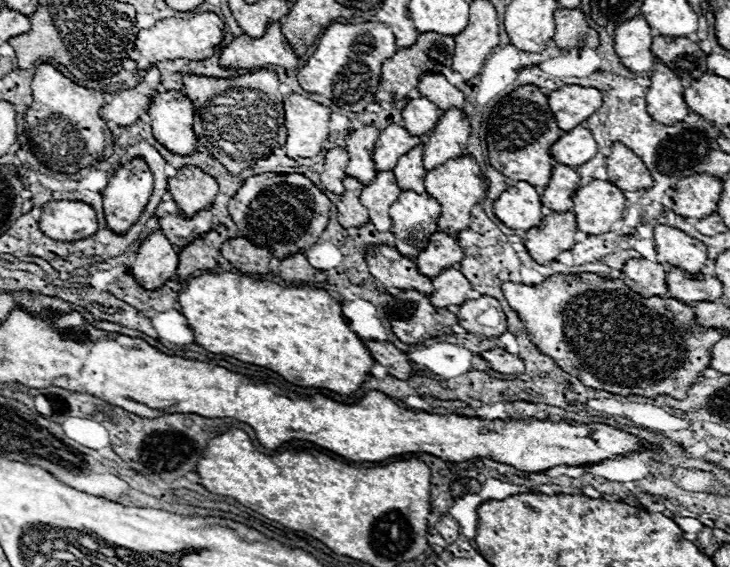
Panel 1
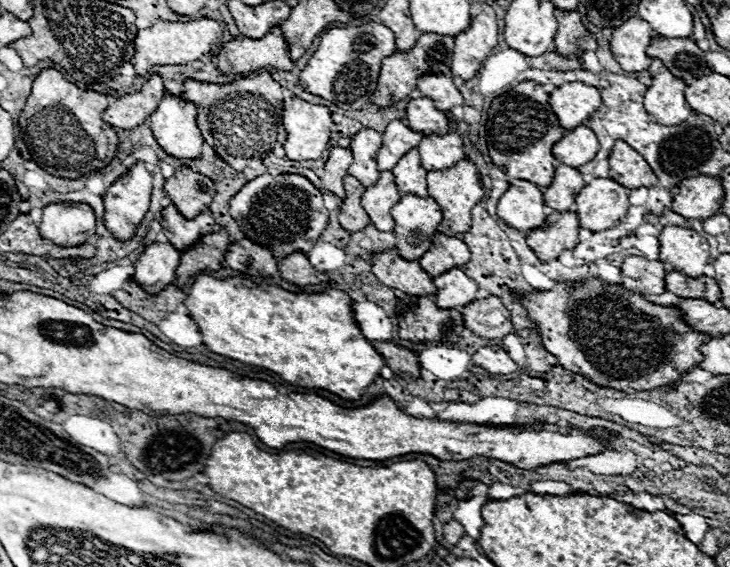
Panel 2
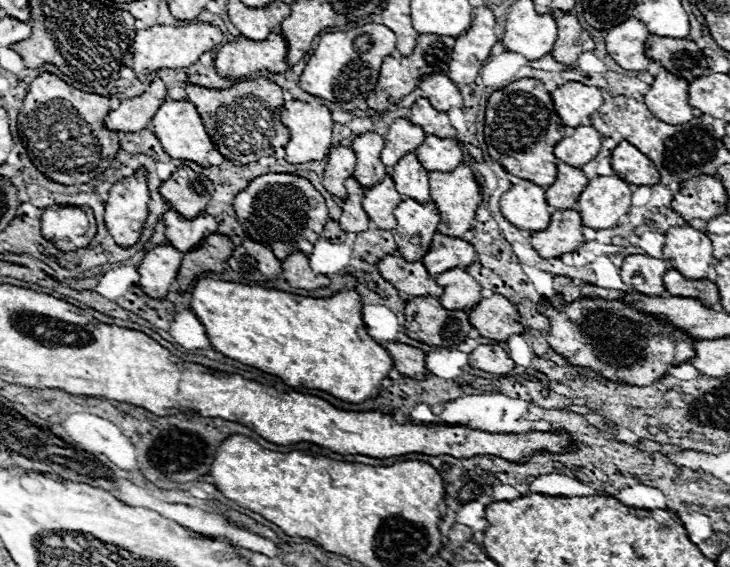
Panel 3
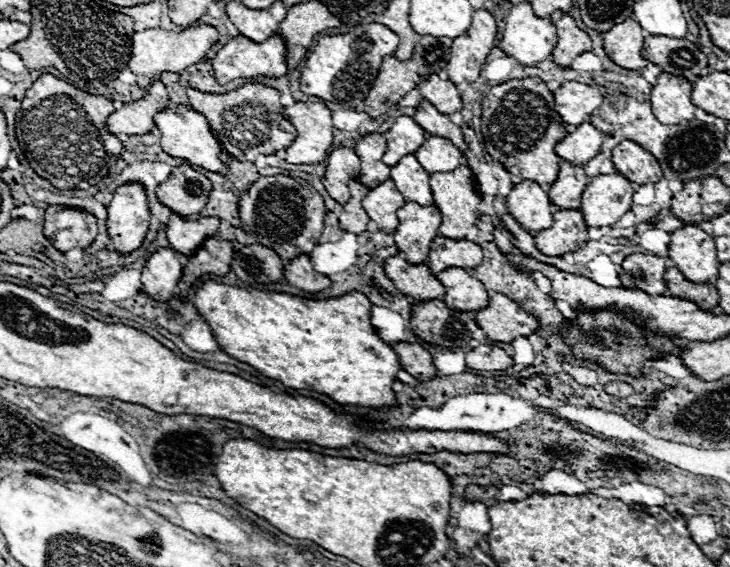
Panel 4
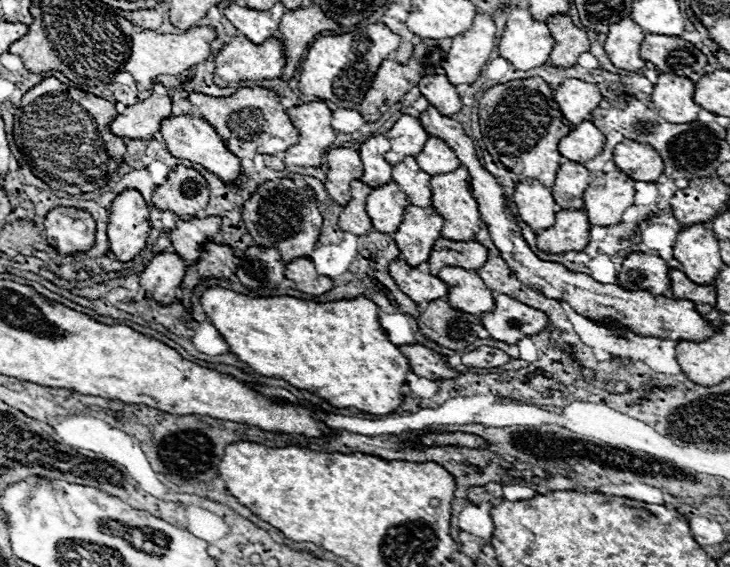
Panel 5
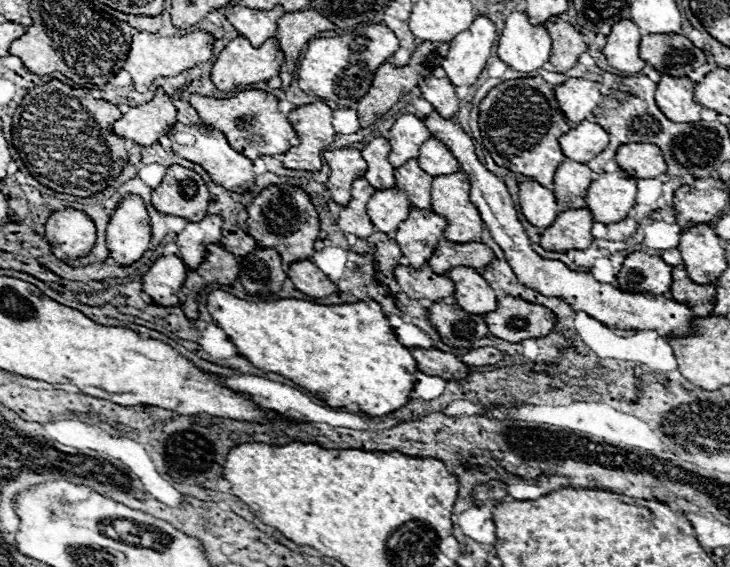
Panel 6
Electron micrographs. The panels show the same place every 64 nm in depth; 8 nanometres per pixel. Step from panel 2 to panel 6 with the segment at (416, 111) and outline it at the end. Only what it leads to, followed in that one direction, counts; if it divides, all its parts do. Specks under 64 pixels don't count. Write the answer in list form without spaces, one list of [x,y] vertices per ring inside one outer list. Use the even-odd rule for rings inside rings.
[[[432,110],[426,118],[424,124],[428,124],[428,130],[432,132],[434,138],[444,140],[448,148],[452,148],[452,154],[456,160],[460,160],[462,170],[468,174],[468,180],[472,184],[472,202],[476,204],[486,228],[490,230],[492,238],[500,248],[504,250],[504,256],[510,264],[510,268],[516,272],[516,278],[526,284],[528,288],[544,294],[544,296],[560,296],[564,302],[568,302],[576,312],[586,312],[588,316],[596,318],[598,322],[610,326],[610,328],[632,328],[632,330],[656,330],[660,336],[670,338],[670,336],[690,336],[692,330],[692,320],[696,314],[690,310],[686,302],[676,302],[668,300],[664,296],[648,296],[644,294],[630,294],[630,292],[620,292],[612,284],[600,284],[592,278],[592,274],[586,272],[574,272],[570,270],[564,262],[560,260],[544,260],[540,258],[532,248],[530,240],[518,220],[514,202],[504,186],[504,182],[488,172],[484,164],[480,164],[476,152],[474,152],[474,140],[452,120],[442,118],[436,110]]]

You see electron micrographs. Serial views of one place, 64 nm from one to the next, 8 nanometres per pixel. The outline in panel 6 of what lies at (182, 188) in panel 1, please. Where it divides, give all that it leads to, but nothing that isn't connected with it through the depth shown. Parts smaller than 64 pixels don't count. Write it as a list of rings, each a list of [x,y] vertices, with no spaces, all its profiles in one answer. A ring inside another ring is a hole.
[[[178,164],[168,168],[162,184],[152,192],[152,206],[158,212],[186,220],[196,214],[206,214],[208,200],[210,194],[200,174]]]

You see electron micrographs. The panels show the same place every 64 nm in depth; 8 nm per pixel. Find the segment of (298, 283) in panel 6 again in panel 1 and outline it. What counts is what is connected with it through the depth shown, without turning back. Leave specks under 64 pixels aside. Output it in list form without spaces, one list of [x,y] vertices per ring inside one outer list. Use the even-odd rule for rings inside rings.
[[[302,252],[286,256],[276,272],[284,280],[302,280],[302,282],[324,282],[326,274],[312,268]]]

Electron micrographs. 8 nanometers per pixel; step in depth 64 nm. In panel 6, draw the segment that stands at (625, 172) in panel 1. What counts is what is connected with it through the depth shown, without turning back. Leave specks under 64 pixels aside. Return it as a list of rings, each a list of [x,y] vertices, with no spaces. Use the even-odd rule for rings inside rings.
[[[622,144],[616,150],[616,162],[636,180],[656,178],[666,172],[666,160],[662,156],[662,150],[654,144]]]

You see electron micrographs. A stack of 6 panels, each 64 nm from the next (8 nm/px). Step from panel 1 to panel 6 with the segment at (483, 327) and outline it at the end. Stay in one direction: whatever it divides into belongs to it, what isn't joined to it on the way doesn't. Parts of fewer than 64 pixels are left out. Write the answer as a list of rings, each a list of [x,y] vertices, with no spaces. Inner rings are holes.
[[[500,296],[498,308],[484,316],[492,336],[512,344],[518,344],[526,338],[546,336],[554,326],[554,318],[556,316],[548,308],[514,296]]]

